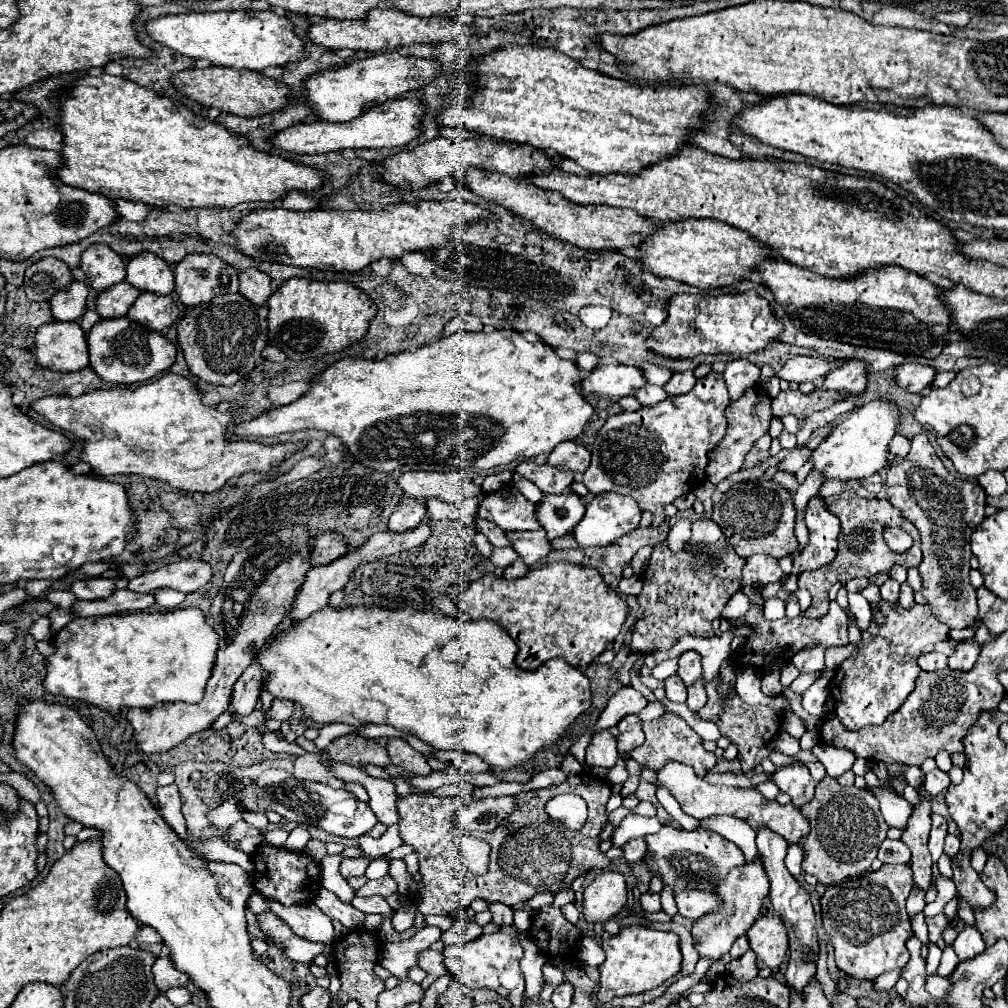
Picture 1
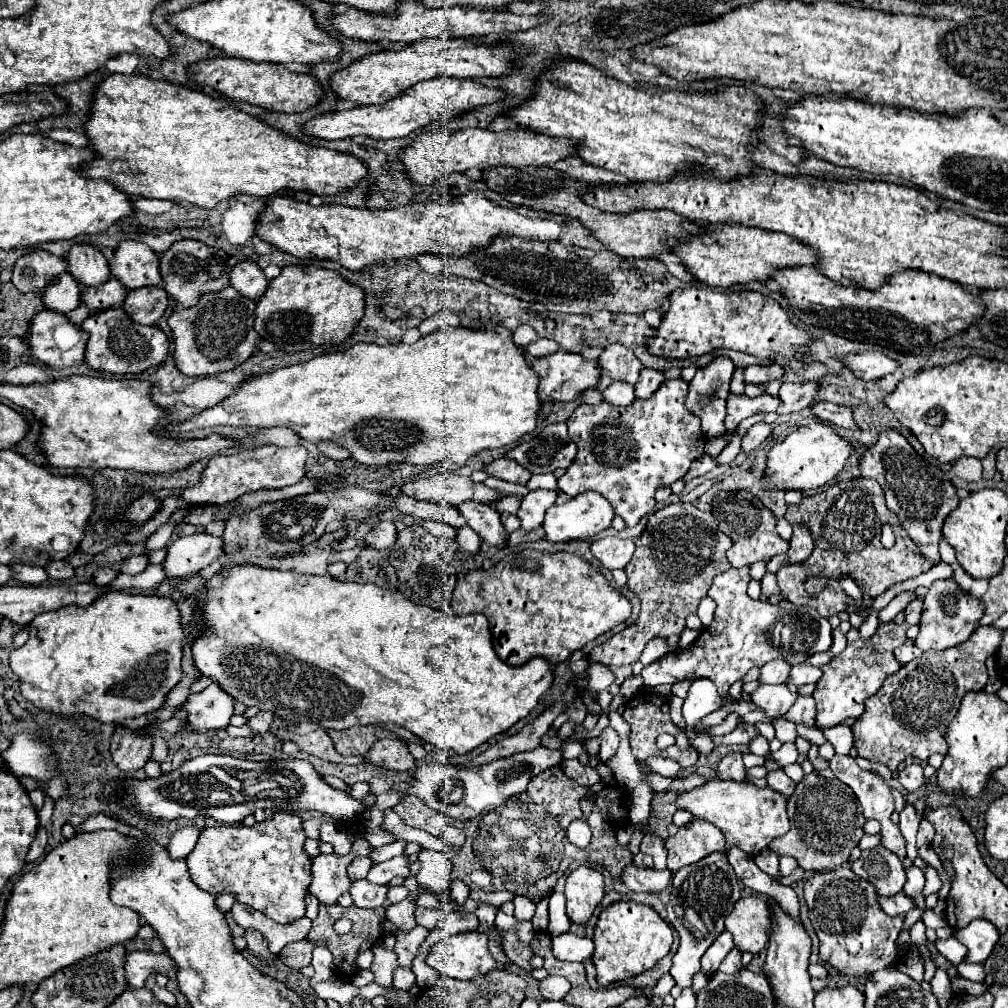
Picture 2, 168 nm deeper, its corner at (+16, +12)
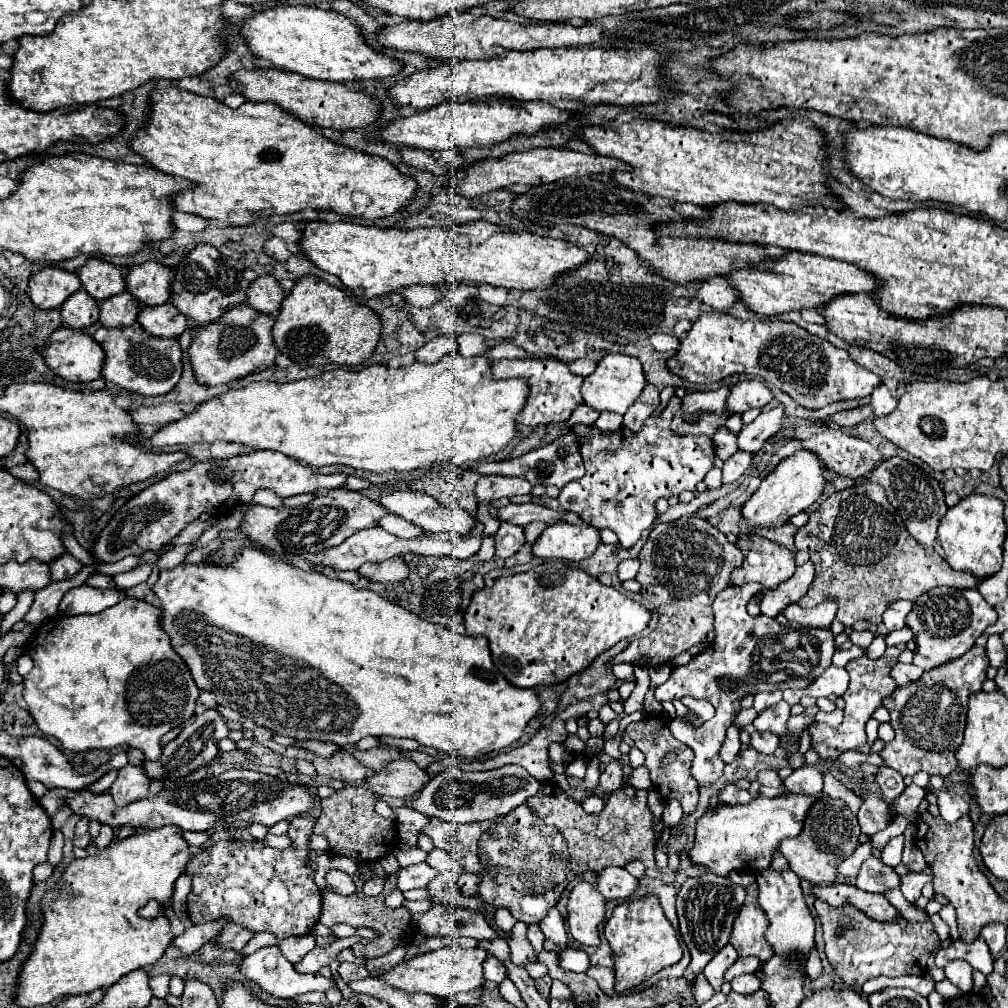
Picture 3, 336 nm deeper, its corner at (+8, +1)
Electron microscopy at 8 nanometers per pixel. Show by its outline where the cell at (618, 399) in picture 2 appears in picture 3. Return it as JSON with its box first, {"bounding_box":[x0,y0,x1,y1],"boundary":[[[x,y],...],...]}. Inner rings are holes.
{"bounding_box":[596,411,624,431],"boundary":[[[606,411],[606,413],[600,413],[596,427],[600,427],[602,431],[614,431],[614,429],[622,427],[622,421],[624,421],[624,415],[616,415],[612,411]]]}

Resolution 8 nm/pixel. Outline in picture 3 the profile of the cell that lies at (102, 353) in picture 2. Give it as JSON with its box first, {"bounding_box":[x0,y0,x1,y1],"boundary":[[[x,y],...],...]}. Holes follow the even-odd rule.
{"bounding_box":[94,323,182,395],"boundary":[[[138,323],[132,327],[100,327],[94,339],[102,345],[106,359],[102,367],[102,377],[116,383],[124,391],[134,391],[140,395],[164,395],[180,379],[182,373],[182,351],[176,339],[162,339],[146,333]]]}

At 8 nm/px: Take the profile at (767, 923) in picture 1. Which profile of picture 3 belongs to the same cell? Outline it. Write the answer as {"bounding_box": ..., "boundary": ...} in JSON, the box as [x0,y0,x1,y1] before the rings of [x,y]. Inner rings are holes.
{"bounding_box":[730,905,774,963],"boundary":[[[744,905],[734,921],[734,929],[730,935],[730,945],[736,947],[740,957],[758,957],[766,963],[774,951],[768,945],[764,933],[768,929],[768,917],[764,915],[760,905]]]}

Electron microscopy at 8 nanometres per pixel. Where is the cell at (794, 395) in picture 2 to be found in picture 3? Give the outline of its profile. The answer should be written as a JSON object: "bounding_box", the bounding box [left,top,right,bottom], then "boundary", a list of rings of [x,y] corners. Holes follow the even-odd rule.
{"bounding_box":[738,405,788,453],"boundary":[[[778,405],[768,413],[760,413],[750,425],[744,425],[742,431],[738,433],[738,449],[752,453],[758,451],[766,439],[774,437],[784,429],[786,419],[788,417],[784,413],[784,405]]]}

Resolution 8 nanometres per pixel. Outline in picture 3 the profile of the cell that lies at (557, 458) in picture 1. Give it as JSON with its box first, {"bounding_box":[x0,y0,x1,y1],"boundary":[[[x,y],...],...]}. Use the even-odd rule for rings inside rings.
{"bounding_box":[470,431,584,487],"boundary":[[[570,431],[562,437],[558,437],[556,441],[534,449],[518,459],[508,459],[508,461],[476,461],[470,465],[470,469],[482,473],[482,475],[508,475],[508,477],[524,477],[526,481],[530,481],[532,485],[556,485],[556,487],[564,487],[566,483],[584,477],[584,463],[578,451],[578,439],[576,435]]]}

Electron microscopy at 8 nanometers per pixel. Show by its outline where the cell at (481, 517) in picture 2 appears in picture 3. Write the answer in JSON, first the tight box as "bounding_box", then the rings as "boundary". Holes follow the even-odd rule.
{"bounding_box":[380,491,478,533],"boundary":[[[398,491],[382,495],[380,503],[394,515],[420,525],[430,533],[474,533],[478,521],[460,507],[448,507],[426,493]]]}

